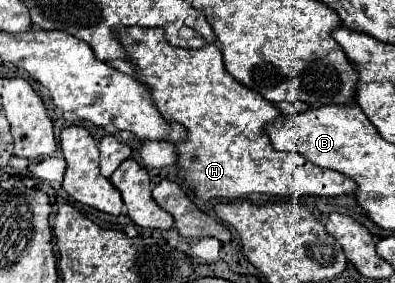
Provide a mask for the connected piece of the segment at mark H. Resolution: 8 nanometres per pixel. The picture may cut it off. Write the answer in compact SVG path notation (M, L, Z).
M120 27L114 31L118 41L122 43L128 61L138 69L138 83L146 85L152 97L152 103L160 111L166 121L180 123L186 129L186 139L176 145L178 167L184 171L188 185L194 189L196 197L208 201L214 197L222 199L240 199L250 193L264 193L276 197L304 197L304 195L350 195L354 191L352 181L336 171L320 169L314 163L308 163L306 157L298 153L280 153L272 147L268 135L264 135L264 125L282 115L270 101L262 99L260 93L240 85L222 65L220 49L210 43L200 49L184 49L172 47L164 39L164 29L140 29L138 27Z

